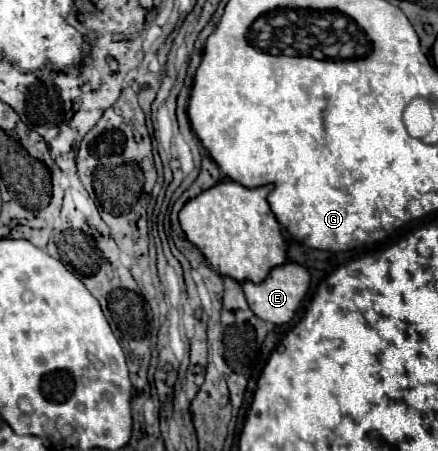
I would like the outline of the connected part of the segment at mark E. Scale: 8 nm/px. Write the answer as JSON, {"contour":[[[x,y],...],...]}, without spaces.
{"contour":[[[286,262],[284,266],[274,268],[268,274],[268,278],[264,282],[260,282],[258,286],[246,282],[242,288],[244,288],[246,300],[250,304],[250,310],[258,318],[262,318],[266,322],[272,322],[272,324],[286,324],[286,322],[290,322],[294,318],[302,298],[308,292],[308,286],[310,286],[310,276],[308,276],[306,268],[302,268],[300,264],[294,264],[294,262]]]}

